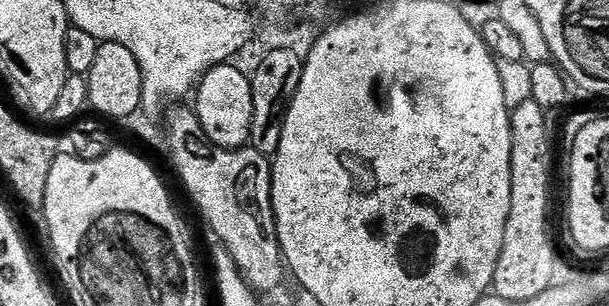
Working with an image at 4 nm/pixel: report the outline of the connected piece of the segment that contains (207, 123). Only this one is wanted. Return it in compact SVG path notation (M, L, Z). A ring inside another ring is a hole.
M236 64L213 66L201 77L194 94L195 98L194 113L212 145L223 150L239 150L249 145L252 79L247 73L243 74Z

